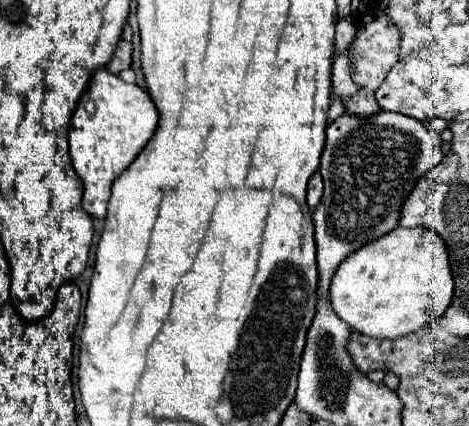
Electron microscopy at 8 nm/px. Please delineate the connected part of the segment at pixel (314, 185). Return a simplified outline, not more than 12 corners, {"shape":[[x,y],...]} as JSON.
{"shape":[[315,172],[307,188],[309,210],[315,210],[323,196],[321,174]]}

